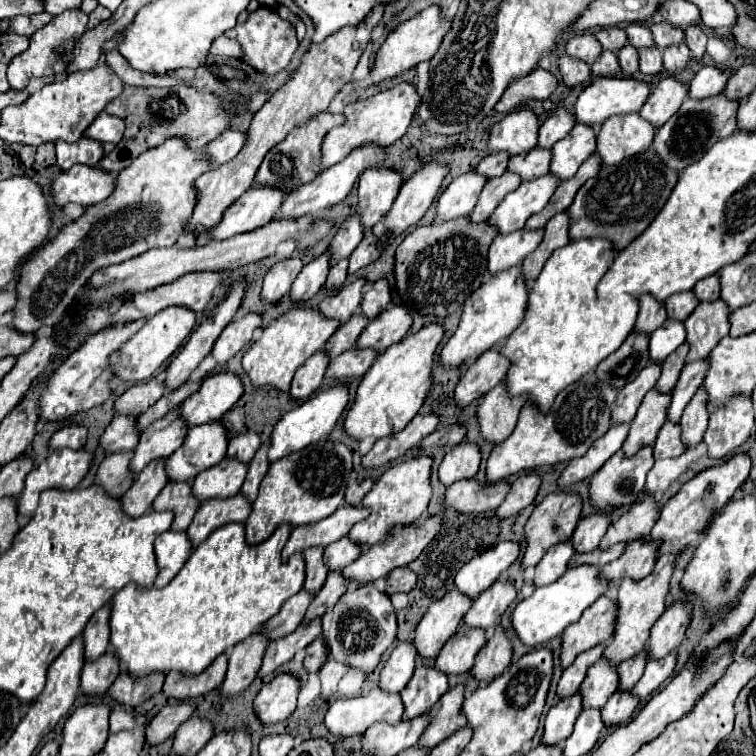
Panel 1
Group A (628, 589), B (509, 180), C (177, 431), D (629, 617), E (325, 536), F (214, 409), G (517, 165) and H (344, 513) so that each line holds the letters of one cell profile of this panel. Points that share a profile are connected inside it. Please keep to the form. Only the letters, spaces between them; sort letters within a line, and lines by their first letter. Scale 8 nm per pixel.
A D
B
C
E H
F
G

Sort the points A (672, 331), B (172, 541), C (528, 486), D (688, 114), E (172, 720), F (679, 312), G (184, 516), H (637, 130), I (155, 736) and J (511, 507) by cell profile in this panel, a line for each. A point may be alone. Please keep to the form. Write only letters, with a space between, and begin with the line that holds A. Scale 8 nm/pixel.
A
B
C J
D
E I
F
G
H

